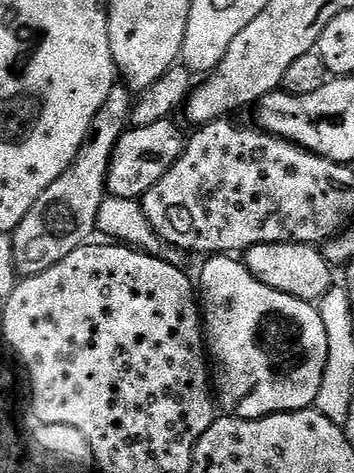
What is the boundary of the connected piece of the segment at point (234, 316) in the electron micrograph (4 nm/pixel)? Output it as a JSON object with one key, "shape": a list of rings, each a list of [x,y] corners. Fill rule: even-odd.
{"shape":[[[212,256],[200,270],[200,282],[198,278],[198,298],[202,303],[202,321],[204,324],[204,341],[206,354],[210,359],[210,381],[214,387],[214,398],[219,409],[225,415],[233,418],[265,418],[271,414],[289,414],[295,410],[309,409],[315,403],[318,396],[318,388],[322,388],[322,376],[324,375],[324,358],[328,354],[326,348],[326,332],[322,328],[322,316],[319,309],[313,303],[303,302],[286,292],[278,292],[266,284],[259,282],[254,275],[244,267],[243,261],[236,256]]]}

